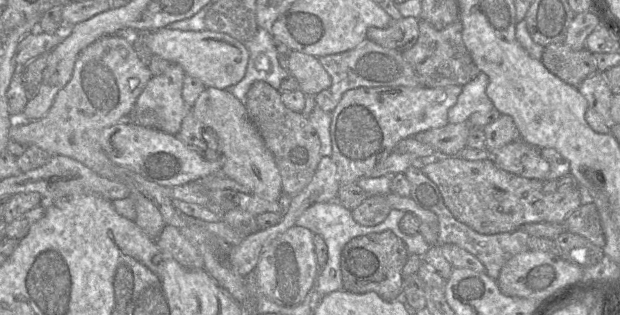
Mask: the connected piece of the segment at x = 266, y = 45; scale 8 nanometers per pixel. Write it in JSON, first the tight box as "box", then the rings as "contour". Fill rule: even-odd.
{"box":[225,28,289,105],"contour":[[[259,28],[255,36],[244,45],[249,51],[245,76],[236,85],[225,89],[243,105],[246,94],[254,82],[264,81],[280,90],[282,80],[289,76],[288,70],[280,66],[279,53],[273,44],[273,37],[267,30]]]}

